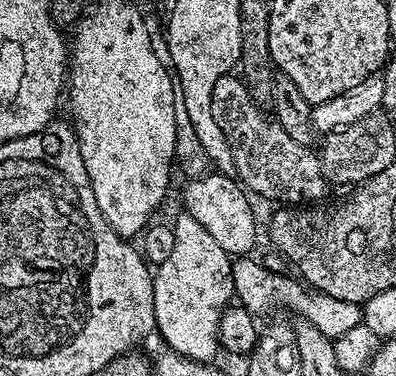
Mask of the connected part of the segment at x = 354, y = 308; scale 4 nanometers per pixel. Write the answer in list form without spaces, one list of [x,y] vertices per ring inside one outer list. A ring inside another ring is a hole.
[[[252,257],[237,258],[232,264],[232,285],[235,298],[239,306],[251,313],[268,311],[275,303],[285,303],[286,306],[298,311],[296,313],[299,318],[312,322],[332,340],[361,323],[361,304],[313,293],[303,282],[293,279],[287,279],[286,276],[279,275],[276,271],[267,271],[262,264],[255,263]]]

